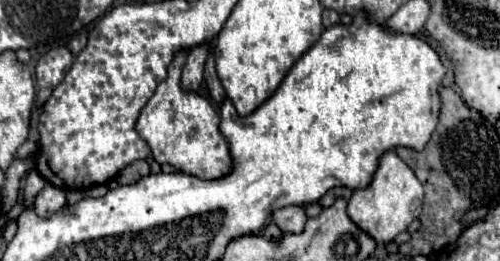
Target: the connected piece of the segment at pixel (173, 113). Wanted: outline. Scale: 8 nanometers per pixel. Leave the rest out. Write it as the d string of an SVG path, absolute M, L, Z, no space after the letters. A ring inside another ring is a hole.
M177 50L173 62L169 64L167 80L157 86L153 98L141 110L137 132L149 144L151 154L159 164L171 164L181 172L203 180L217 180L233 170L233 158L229 144L219 130L217 110L197 92L185 94L181 90L181 70L185 66L185 56L187 50Z

